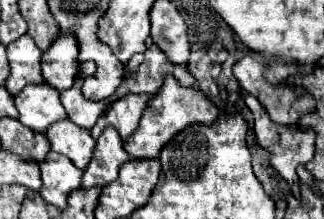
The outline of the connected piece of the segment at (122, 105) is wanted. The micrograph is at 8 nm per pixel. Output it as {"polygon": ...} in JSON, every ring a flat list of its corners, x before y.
{"polygon":[[123,96,123,100,117,100,115,104,111,104,107,114,99,118,99,124,91,128,91,136,99,138,99,134,107,126,111,126,119,132,123,140,127,140,139,128,139,120,147,104,149,104,149,96]]}

